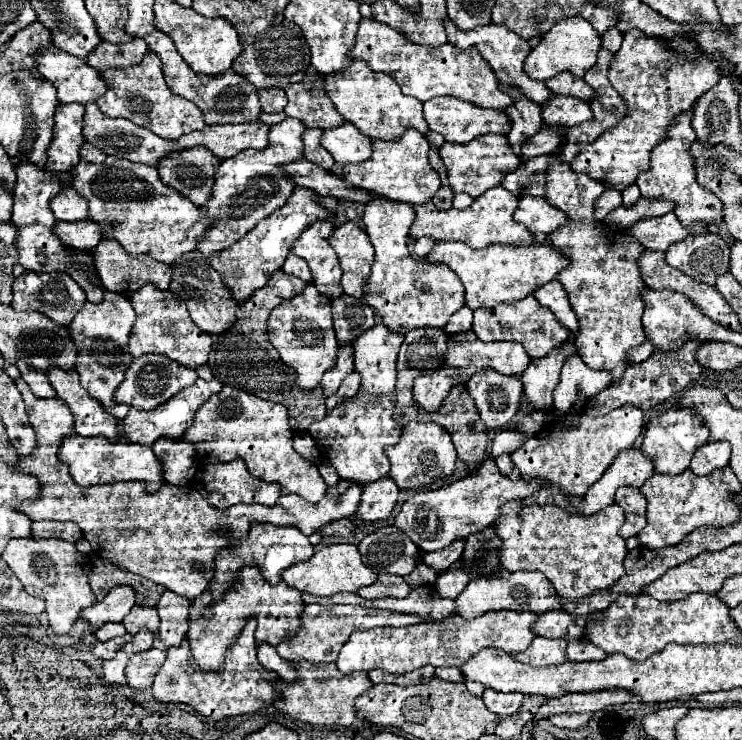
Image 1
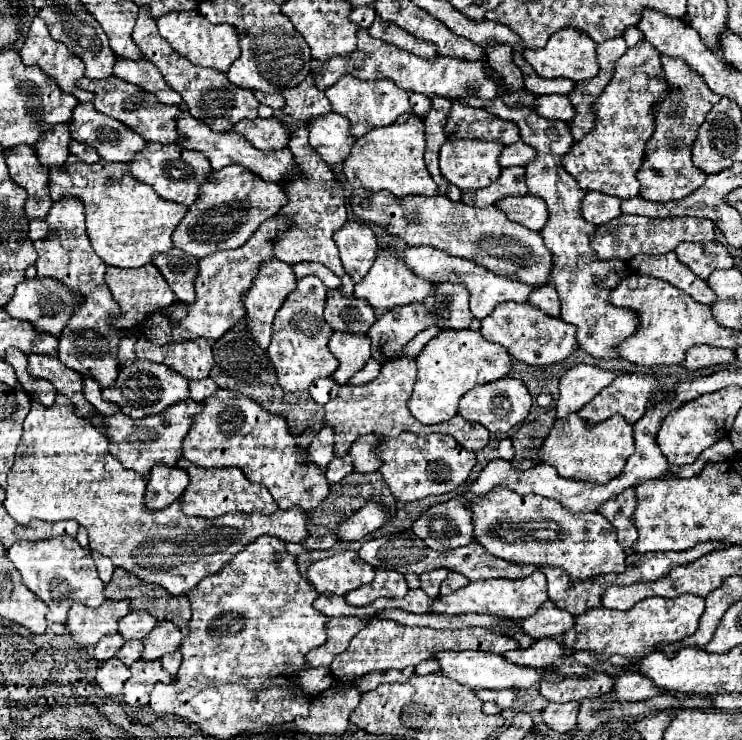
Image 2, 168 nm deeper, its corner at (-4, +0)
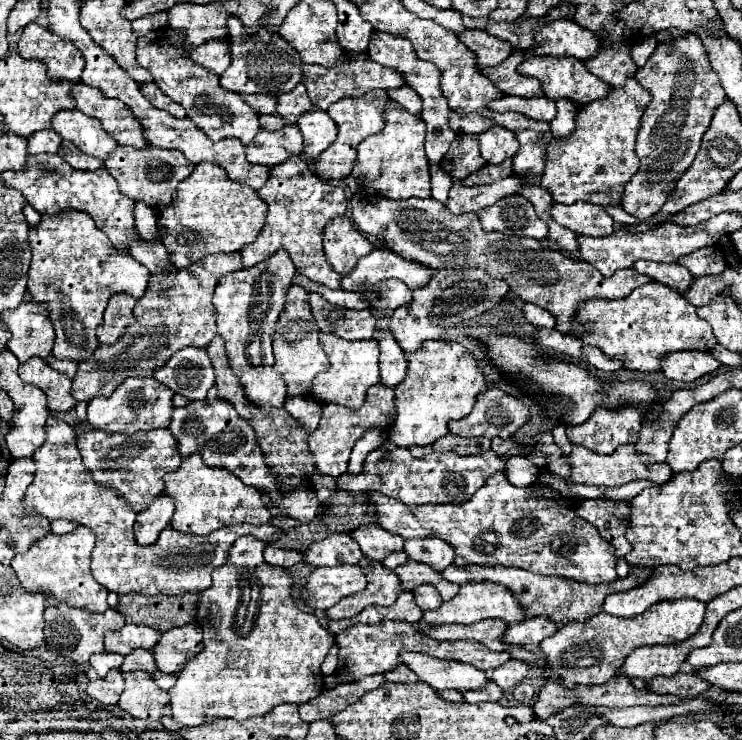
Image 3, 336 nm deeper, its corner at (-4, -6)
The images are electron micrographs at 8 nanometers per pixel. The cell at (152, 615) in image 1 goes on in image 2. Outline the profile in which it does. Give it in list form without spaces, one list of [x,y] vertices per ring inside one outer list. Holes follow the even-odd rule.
[[[132,610],[130,614],[126,614],[120,622],[118,622],[118,632],[126,638],[126,640],[132,640],[132,638],[138,638],[142,640],[154,626],[158,626],[158,620],[154,616],[150,616],[146,610]]]

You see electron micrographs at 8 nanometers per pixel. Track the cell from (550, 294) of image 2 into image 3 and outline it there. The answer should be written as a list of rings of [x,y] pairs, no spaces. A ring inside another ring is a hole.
[[[524,304],[524,318],[528,324],[536,326],[536,328],[554,328],[554,316],[550,312],[546,312],[540,306],[534,304]]]

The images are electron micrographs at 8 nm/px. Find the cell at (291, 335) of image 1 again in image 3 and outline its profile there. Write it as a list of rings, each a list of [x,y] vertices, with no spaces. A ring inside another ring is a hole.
[[[290,286],[286,294],[284,312],[272,334],[272,348],[276,366],[274,370],[284,378],[288,386],[288,396],[308,396],[312,390],[312,380],[318,372],[328,370],[328,356],[318,342],[318,330],[308,308],[308,292],[302,286]]]

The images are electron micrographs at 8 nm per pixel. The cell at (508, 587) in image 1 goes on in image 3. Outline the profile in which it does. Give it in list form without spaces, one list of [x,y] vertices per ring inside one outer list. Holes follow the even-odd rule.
[[[468,582],[464,586],[460,586],[458,594],[448,600],[442,602],[442,606],[438,610],[432,612],[424,612],[424,620],[430,622],[432,626],[440,626],[440,624],[472,624],[472,622],[480,622],[486,618],[500,618],[506,624],[516,624],[516,622],[524,622],[524,610],[520,608],[520,604],[516,602],[516,598],[512,596],[512,592],[502,586],[502,584],[492,584],[492,582]]]

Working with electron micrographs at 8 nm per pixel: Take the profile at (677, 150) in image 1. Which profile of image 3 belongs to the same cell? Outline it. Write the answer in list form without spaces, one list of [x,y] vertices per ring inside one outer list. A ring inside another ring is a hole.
[[[684,34],[672,42],[658,44],[650,60],[638,68],[636,80],[650,90],[652,100],[642,114],[636,138],[640,168],[624,188],[620,206],[628,214],[646,220],[660,212],[676,180],[692,164],[714,110],[726,100],[726,94],[708,62],[708,52],[696,34]]]

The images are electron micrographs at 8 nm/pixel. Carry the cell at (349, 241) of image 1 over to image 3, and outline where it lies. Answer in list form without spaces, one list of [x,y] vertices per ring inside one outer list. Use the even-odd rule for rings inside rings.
[[[336,216],[336,218],[332,218],[330,226],[326,226],[326,230],[324,230],[324,254],[326,254],[326,260],[332,266],[332,270],[336,270],[342,276],[350,274],[352,268],[356,266],[356,262],[364,254],[370,254],[372,250],[374,250],[374,246],[366,240],[366,236],[362,232],[356,230],[356,226],[352,224],[352,220],[348,216]]]

